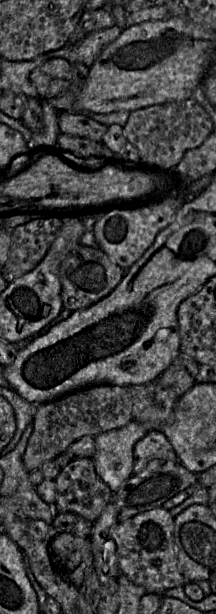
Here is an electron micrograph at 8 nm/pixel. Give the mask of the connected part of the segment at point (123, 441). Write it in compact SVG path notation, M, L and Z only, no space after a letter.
M131 421L122 428L93 436L95 470L113 493L133 475L134 446L148 432L141 423Z

